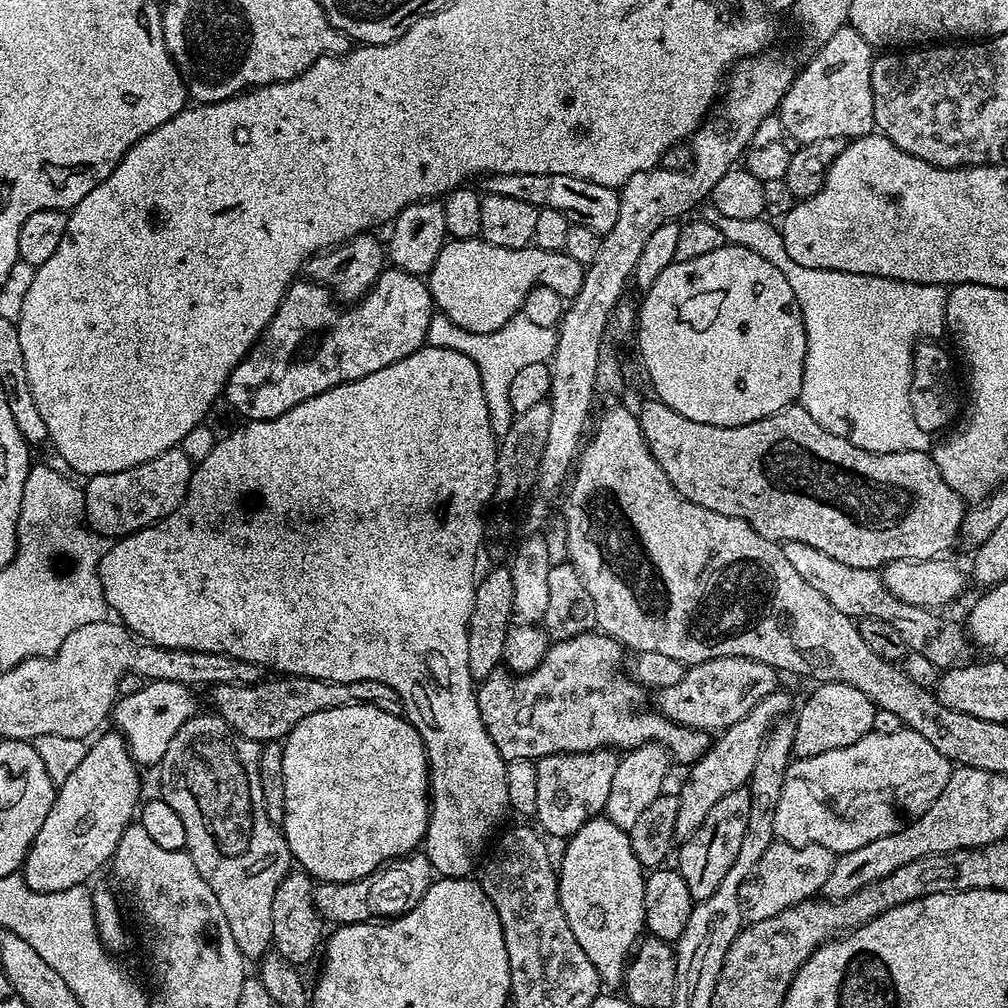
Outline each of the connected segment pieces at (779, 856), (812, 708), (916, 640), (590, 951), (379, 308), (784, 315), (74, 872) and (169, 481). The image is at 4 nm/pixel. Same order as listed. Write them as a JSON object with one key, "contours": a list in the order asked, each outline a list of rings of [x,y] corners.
{"contours":[[[[772,843],[762,854],[754,875],[740,889],[739,907],[743,909],[743,919],[751,922],[774,918],[774,914],[790,906],[813,899],[830,878],[833,859],[834,854],[826,846],[807,844],[799,848],[796,844]]],[[[820,682],[816,689],[804,700],[804,705],[795,713],[796,729],[794,730],[792,756],[810,758],[814,754],[826,754],[826,750],[842,750],[858,738],[872,731],[876,705],[862,694],[862,690],[854,690],[854,686],[846,686],[842,682]]],[[[786,542],[782,545],[790,566],[805,582],[810,582],[834,610],[842,610],[842,614],[853,618],[868,617],[888,622],[901,635],[905,649],[917,652],[930,658],[934,666],[941,670],[957,667],[969,659],[970,641],[965,629],[960,628],[952,620],[943,620],[939,611],[910,606],[910,602],[902,602],[902,598],[894,598],[890,590],[886,590],[879,571],[858,566],[846,566],[846,562],[838,562],[830,558],[830,554],[822,554],[822,550],[814,550],[814,546],[806,546],[806,542]]],[[[607,818],[588,820],[586,826],[567,837],[564,857],[558,862],[560,905],[578,946],[594,962],[601,985],[623,985],[628,961],[645,931],[645,875],[646,870],[634,858],[627,831]]],[[[385,267],[384,273],[376,280],[376,285],[351,306],[341,306],[335,295],[333,295],[329,289],[323,288],[321,284],[313,284],[312,281],[307,278],[297,279],[286,290],[282,302],[274,314],[272,323],[268,325],[268,329],[260,336],[256,345],[248,351],[248,355],[245,356],[244,361],[230,374],[223,395],[226,397],[226,400],[228,396],[229,406],[232,407],[234,411],[241,412],[241,414],[244,415],[243,419],[245,421],[278,418],[278,414],[286,414],[286,410],[298,406],[298,402],[306,402],[310,398],[314,398],[318,394],[322,394],[326,390],[330,390],[339,384],[345,384],[351,380],[357,380],[358,378],[366,378],[366,374],[374,374],[374,370],[382,370],[386,366],[390,366],[394,362],[398,362],[402,358],[414,354],[419,348],[425,347],[428,338],[428,327],[430,326],[433,315],[434,305],[432,302],[432,291],[428,289],[427,283],[425,283],[421,277],[415,276],[414,274],[406,274],[401,268]]],[[[726,242],[710,254],[702,254],[702,258],[677,260],[666,266],[643,296],[634,340],[640,343],[640,356],[652,379],[655,399],[670,410],[710,426],[742,426],[799,401],[806,358],[804,315],[786,274],[766,262],[762,254]]],[[[104,730],[88,744],[86,758],[74,769],[74,774],[66,778],[58,786],[54,806],[50,806],[50,814],[46,814],[46,822],[38,829],[38,834],[30,846],[22,865],[22,875],[26,886],[35,892],[57,892],[70,890],[70,886],[87,885],[88,879],[107,865],[116,853],[122,834],[133,823],[142,803],[140,796],[140,772],[124,737],[115,730]]],[[[177,446],[130,470],[87,477],[82,488],[87,523],[104,538],[129,536],[157,524],[180,505],[182,498],[186,498],[193,467],[193,460]]]]}

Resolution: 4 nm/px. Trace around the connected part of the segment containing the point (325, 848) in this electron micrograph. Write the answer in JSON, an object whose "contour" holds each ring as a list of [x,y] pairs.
{"contour":[[[365,704],[338,706],[334,710],[318,710],[318,714],[310,714],[302,718],[302,722],[295,724],[282,743],[284,746],[282,778],[286,782],[286,806],[284,807],[282,831],[288,843],[288,849],[292,851],[293,861],[309,876],[317,881],[330,884],[350,882],[363,876],[369,876],[385,862],[399,861],[423,845],[424,836],[428,832],[428,809],[430,807],[428,751],[424,749],[424,743],[418,730],[403,715],[386,714],[386,710],[378,710],[378,706],[366,706]]]}

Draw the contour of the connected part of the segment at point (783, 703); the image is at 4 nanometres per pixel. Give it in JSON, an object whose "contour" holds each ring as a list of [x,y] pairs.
{"contour":[[[783,690],[766,694],[746,718],[734,722],[734,726],[724,729],[709,743],[708,752],[687,769],[688,777],[684,785],[678,789],[678,822],[674,822],[674,834],[677,841],[683,842],[694,834],[702,822],[706,822],[706,814],[714,810],[718,798],[730,794],[730,790],[738,790],[749,783],[754,773],[755,763],[758,762],[759,752],[763,750],[764,740],[772,729],[777,718],[787,717],[793,711],[792,696]]]}

